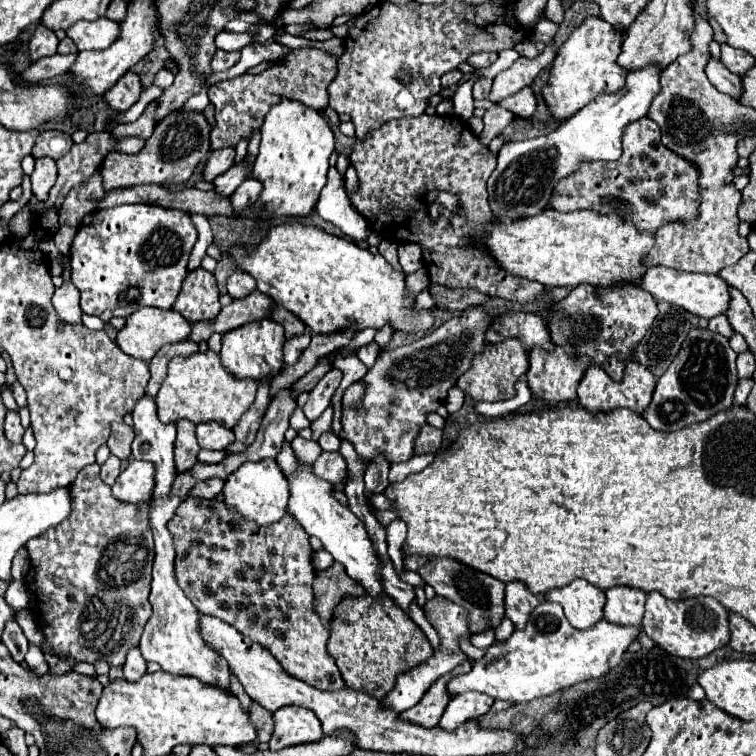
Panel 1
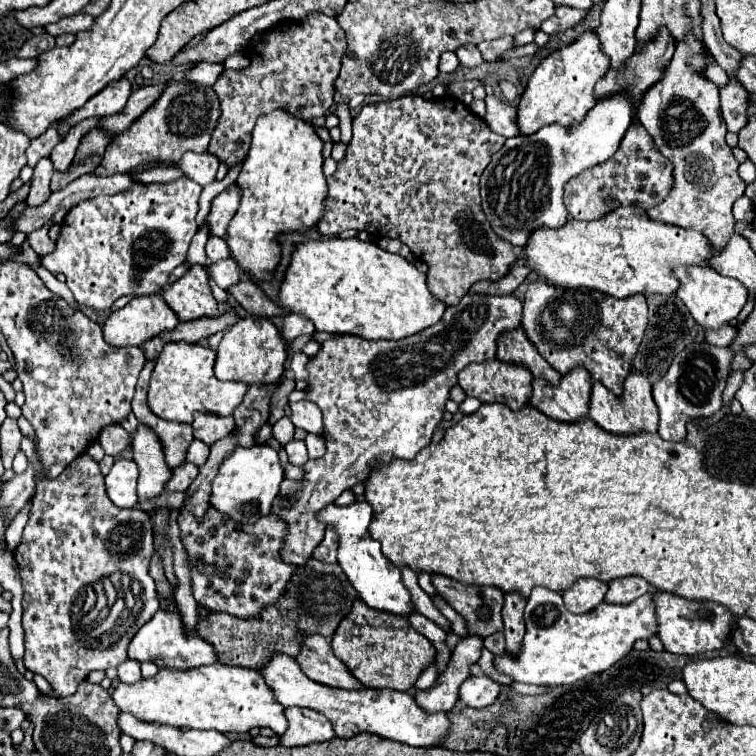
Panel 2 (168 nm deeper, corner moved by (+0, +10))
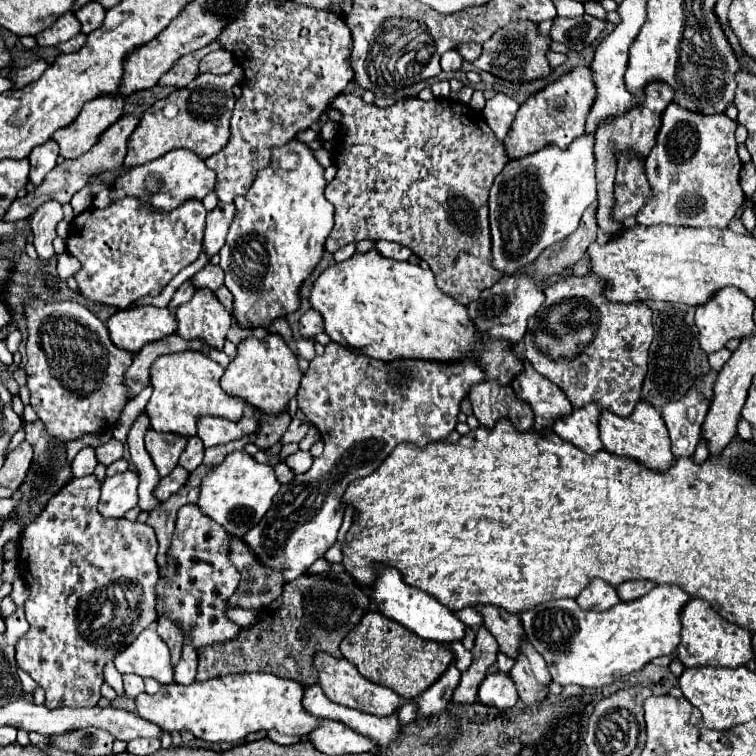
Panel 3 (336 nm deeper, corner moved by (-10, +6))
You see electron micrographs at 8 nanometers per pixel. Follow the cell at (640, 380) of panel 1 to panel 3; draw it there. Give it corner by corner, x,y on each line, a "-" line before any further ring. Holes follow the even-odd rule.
640,402
628,418
620,418
614,412
604,410
600,414
600,440
604,444
604,450
608,450
610,454
636,460
642,466
652,468
654,472
666,472
674,462
674,456
670,452
670,436
664,426
662,414
648,402

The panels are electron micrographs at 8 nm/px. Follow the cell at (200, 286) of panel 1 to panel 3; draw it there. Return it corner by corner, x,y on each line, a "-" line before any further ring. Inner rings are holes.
200,288
192,300
176,310
178,330
176,334
186,340
202,340
208,348
222,350
226,332
232,326
230,312
218,302
212,290

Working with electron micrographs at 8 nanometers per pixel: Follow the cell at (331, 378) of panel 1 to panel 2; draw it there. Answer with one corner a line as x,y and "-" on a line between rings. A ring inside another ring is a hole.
310,400
292,402
290,410
292,410
290,420
296,428
304,428
310,434
322,434
322,412
318,410
318,406
314,406
314,402

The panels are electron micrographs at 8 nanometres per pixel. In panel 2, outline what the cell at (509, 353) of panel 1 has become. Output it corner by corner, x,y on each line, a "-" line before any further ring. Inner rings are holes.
496,358
490,362
476,362
466,366
458,374
458,384
464,388
468,396
476,396
482,402
502,402
510,406
512,410
520,410
526,406
530,394
532,394
532,374
526,370
526,366
514,366
512,362
498,362

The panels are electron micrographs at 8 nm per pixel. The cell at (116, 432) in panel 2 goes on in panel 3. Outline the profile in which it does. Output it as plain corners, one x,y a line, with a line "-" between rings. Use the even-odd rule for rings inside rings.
112,438
110,442
102,444
96,448
96,458
100,464
104,466
110,466
114,460
120,460
122,458
122,452
124,452
124,444
118,442
116,438

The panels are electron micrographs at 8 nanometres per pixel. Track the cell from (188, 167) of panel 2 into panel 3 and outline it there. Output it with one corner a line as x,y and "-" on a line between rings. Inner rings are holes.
172,150
152,162
140,164
130,168
128,172
116,176
112,180
112,202
118,202
124,196
132,196
132,198
140,198
140,202
144,202
146,206
152,206
152,210
174,210
176,206
182,206
182,202
186,200
202,200
206,194
210,194
214,190
216,184
216,174
214,170
210,170
204,160
196,154
192,154
190,150

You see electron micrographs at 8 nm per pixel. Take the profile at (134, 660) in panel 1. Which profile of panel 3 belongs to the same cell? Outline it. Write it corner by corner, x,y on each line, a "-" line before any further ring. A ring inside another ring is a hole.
126,674
122,680
124,680
126,696
136,698
138,694
142,694
142,692
144,692
144,682
142,682
142,678
140,678
140,676
136,676
136,674

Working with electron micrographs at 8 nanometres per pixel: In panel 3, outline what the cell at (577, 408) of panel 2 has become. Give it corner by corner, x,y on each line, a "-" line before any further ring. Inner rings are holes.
588,404
584,408
572,410
572,414
554,422
554,432
578,446
586,454
596,454
602,450
602,442
598,436
598,416
600,410
596,404

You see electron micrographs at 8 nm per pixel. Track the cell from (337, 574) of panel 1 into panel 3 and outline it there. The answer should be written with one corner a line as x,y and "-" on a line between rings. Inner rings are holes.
300,576
292,582
288,582
282,590
282,594
270,602
266,608
260,610
258,622
250,628
250,630
242,630
240,636
232,642
224,642
224,644
216,644
216,646
208,646
202,650
200,662
198,662
198,682
210,680
210,678
218,678
218,676
228,676
228,674
238,674
238,672
268,672
280,678
290,678
296,680
304,686
308,684
316,684
318,682
318,672
312,664
314,654
318,652
326,652
334,658
342,658
340,654
340,642
342,638
362,620
362,616
368,612
370,606
370,598
366,596
366,592
356,586
354,582
346,582
340,584
336,580
330,578
322,578
322,576

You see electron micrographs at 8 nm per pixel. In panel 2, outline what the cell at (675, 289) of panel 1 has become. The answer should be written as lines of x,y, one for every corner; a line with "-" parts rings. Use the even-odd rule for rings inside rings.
680,266
678,270
674,270
674,276
680,282
676,296
686,304
686,308
690,310
694,320
704,330
718,328
722,324
736,320
736,316
740,314
740,310
748,302
748,290
742,286
742,282
728,278
728,276
722,276
708,266

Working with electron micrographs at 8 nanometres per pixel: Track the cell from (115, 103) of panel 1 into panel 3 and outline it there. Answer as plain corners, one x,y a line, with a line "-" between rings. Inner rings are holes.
104,96
88,102
76,122
72,122
66,128
60,128
56,134
52,134
52,140
58,142
60,156
62,158
78,158
84,152
88,152
102,132
110,128
120,116
124,108
122,96

